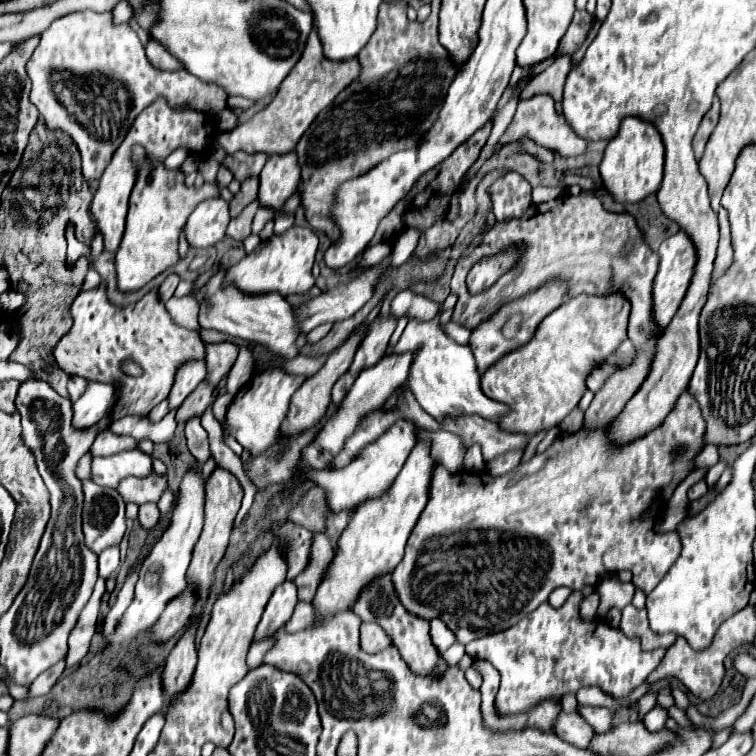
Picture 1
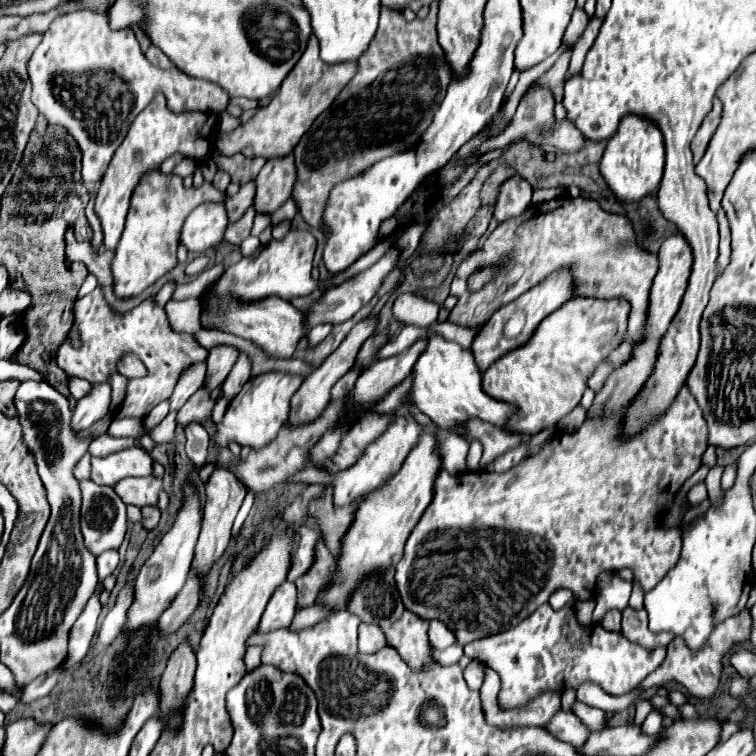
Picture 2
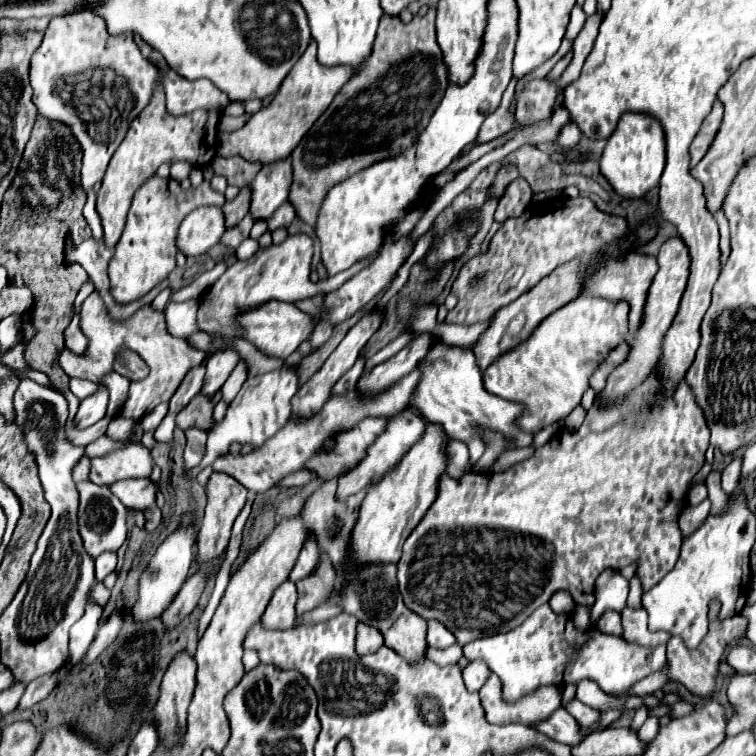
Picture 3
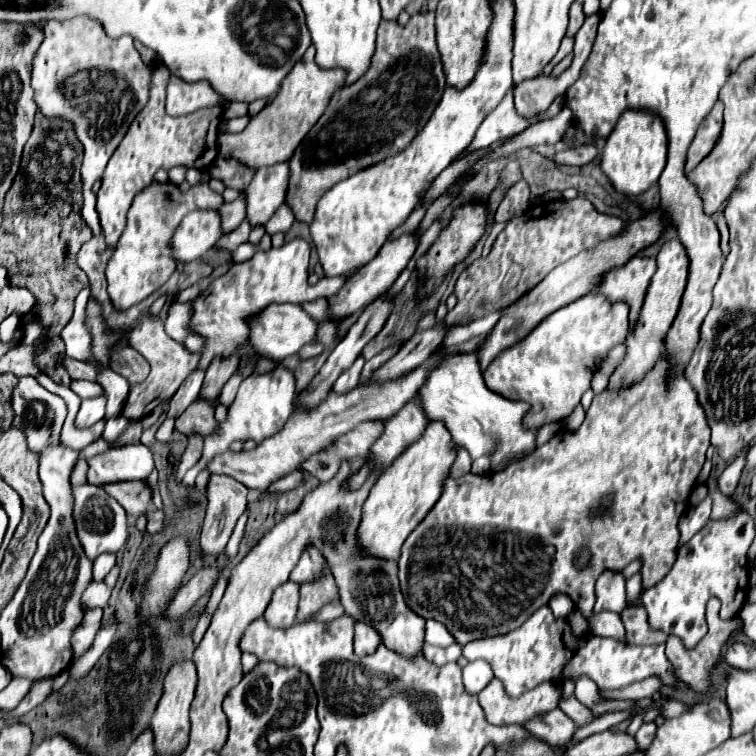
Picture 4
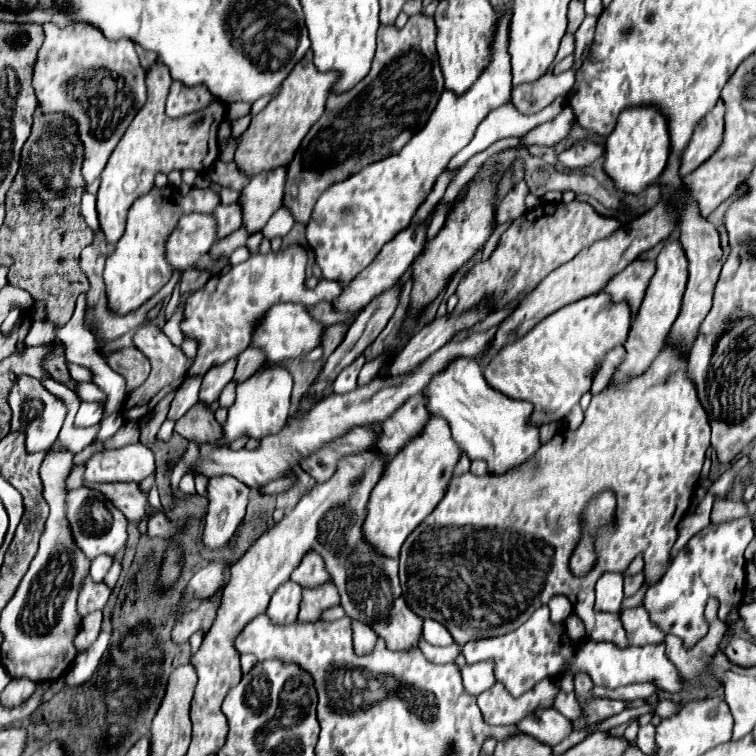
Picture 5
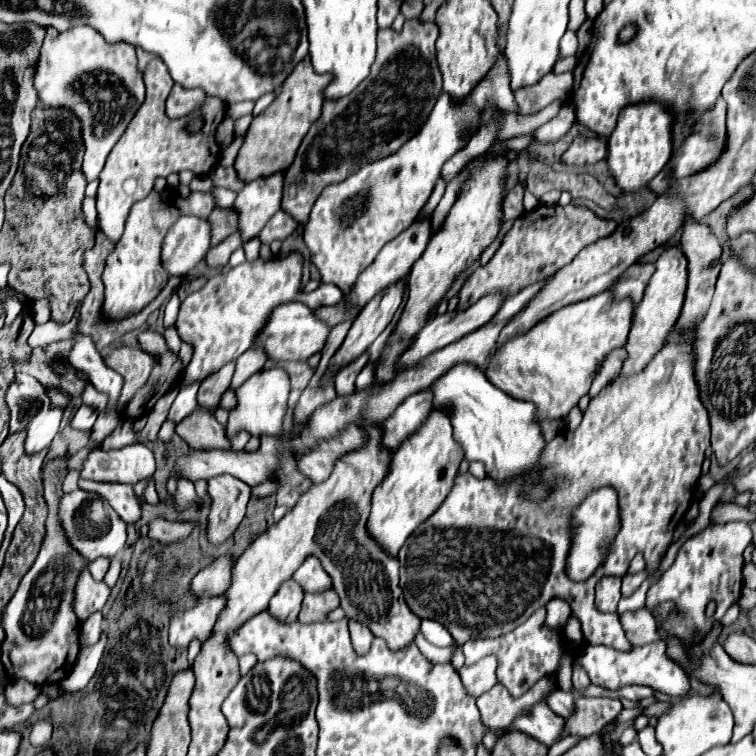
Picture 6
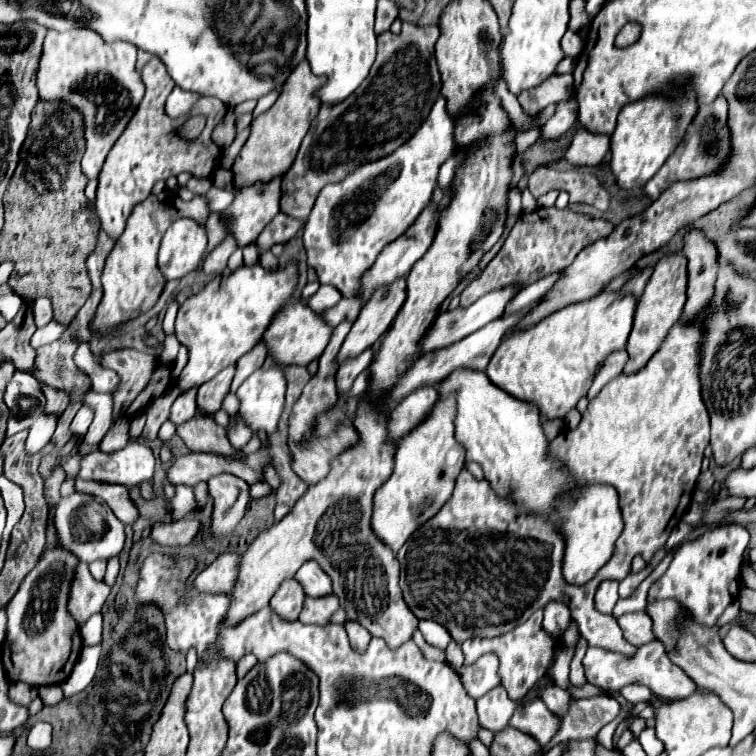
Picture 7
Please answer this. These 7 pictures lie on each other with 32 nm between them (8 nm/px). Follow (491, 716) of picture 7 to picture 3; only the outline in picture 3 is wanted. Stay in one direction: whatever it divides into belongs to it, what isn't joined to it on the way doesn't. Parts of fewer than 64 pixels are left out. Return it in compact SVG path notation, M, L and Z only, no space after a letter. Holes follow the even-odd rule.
M490 674L486 684L480 690L480 700L482 708L486 712L486 720L490 724L528 724L536 726L548 716L560 708L560 690L558 688L540 688L534 696L524 696L520 704L504 704L500 700L502 684L496 674Z

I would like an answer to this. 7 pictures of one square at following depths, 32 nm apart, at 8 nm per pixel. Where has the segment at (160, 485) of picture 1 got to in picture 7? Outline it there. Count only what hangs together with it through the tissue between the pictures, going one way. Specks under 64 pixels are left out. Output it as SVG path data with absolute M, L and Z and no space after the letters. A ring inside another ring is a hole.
M76 478L76 490L86 492L86 494L94 494L96 498L102 498L124 524L134 524L140 516L136 502L132 502L132 498L130 498L128 486L102 484L102 482Z

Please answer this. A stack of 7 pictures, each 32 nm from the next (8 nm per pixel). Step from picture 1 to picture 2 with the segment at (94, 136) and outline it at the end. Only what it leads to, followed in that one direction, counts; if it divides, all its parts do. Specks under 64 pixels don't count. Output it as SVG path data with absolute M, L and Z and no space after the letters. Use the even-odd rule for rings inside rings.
M70 12L58 16L34 50L28 62L28 74L34 106L50 126L64 126L78 142L82 152L82 180L87 187L102 178L132 120L156 94L166 96L172 112L200 110L220 114L228 106L228 94L220 86L192 78L176 68L160 70L152 66L132 28L112 30L108 14L96 12Z

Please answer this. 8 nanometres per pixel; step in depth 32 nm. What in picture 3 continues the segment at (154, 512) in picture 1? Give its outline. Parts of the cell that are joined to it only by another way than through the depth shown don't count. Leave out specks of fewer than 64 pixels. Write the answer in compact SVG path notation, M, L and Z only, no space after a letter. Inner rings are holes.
M148 508L148 510L144 510L144 518L146 518L146 526L144 528L148 532L152 532L160 524L160 518L162 518L160 508Z

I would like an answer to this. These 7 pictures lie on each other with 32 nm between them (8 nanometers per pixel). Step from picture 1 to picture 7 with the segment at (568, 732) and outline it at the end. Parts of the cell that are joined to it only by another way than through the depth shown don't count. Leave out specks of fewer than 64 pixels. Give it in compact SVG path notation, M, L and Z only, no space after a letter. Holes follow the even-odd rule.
M534 700L532 704L528 704L528 708L520 708L520 712L512 716L510 726L546 746L560 730L560 724L562 720L556 714L552 714L542 700Z

